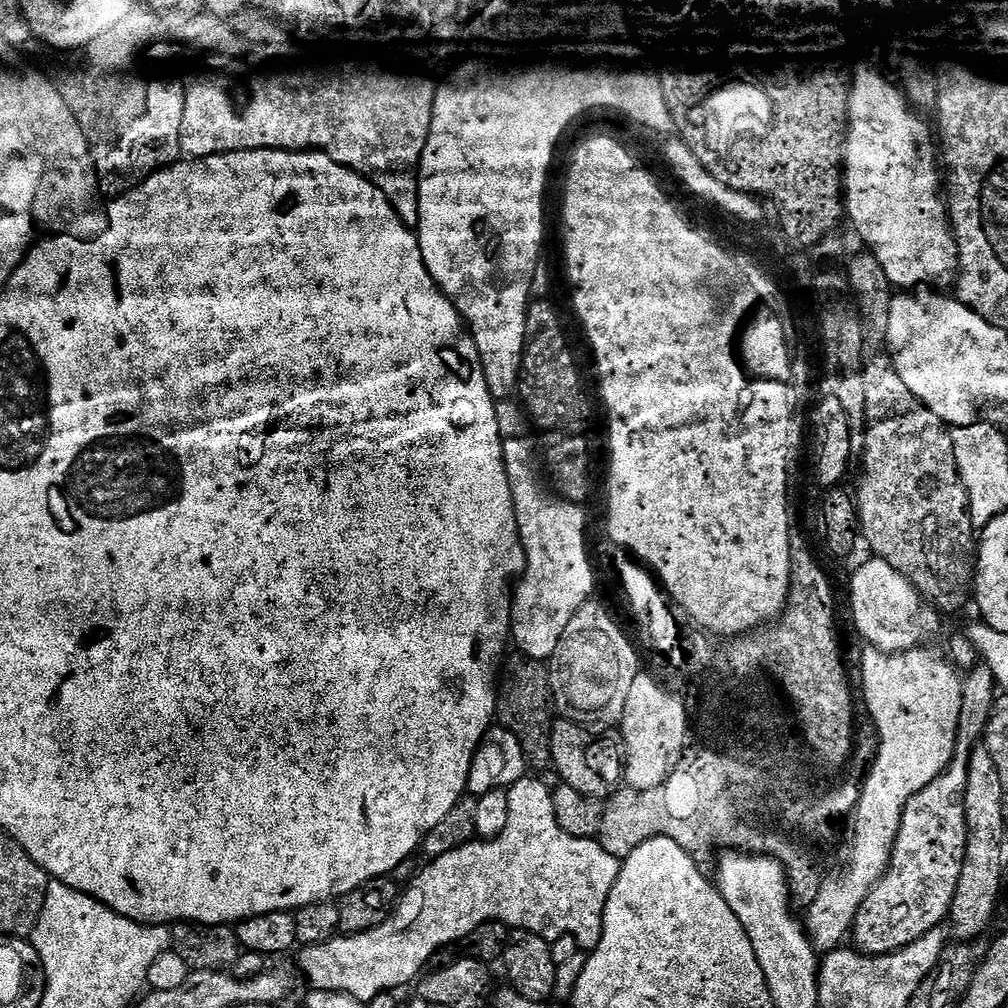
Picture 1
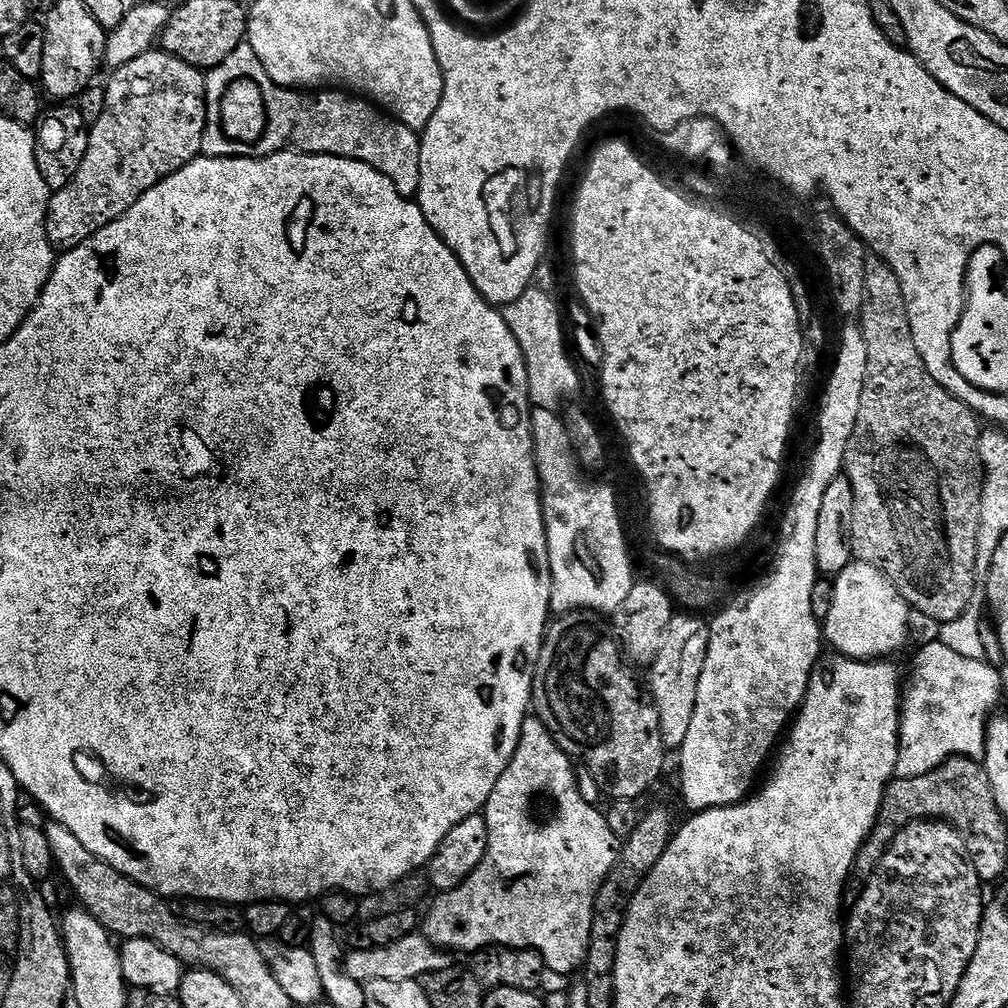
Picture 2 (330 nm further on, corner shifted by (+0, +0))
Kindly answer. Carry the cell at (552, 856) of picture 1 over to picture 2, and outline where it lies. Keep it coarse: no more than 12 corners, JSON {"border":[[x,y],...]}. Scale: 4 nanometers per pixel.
{"border":[[534,714],[437,948],[579,973],[616,865],[604,812]]}

